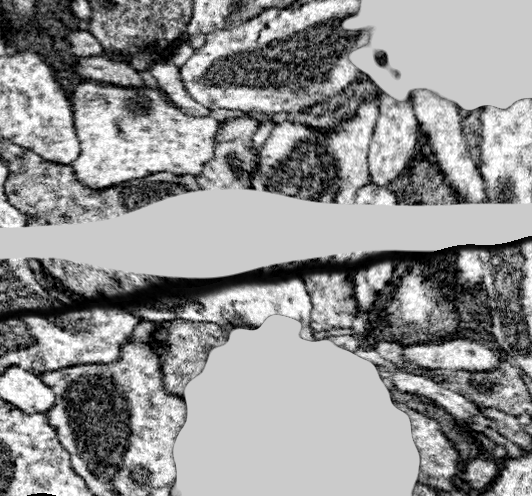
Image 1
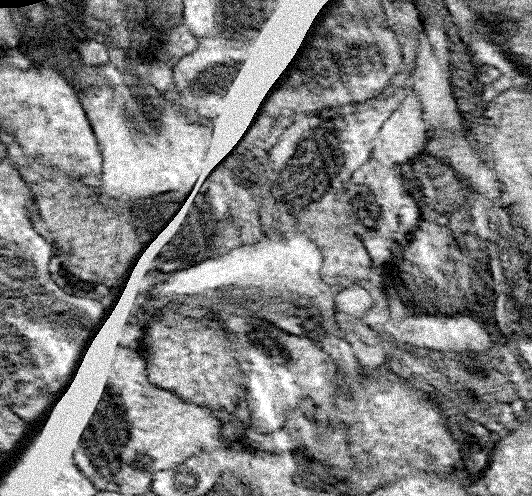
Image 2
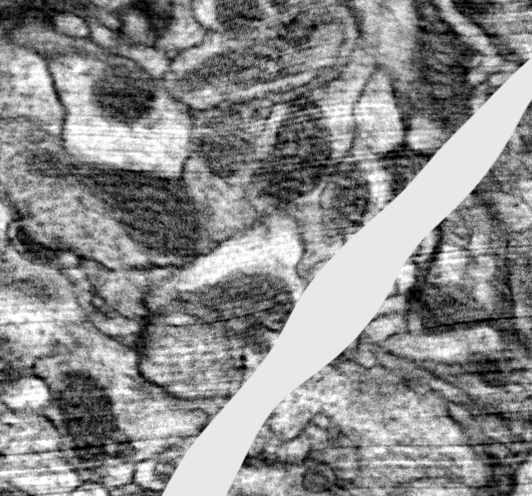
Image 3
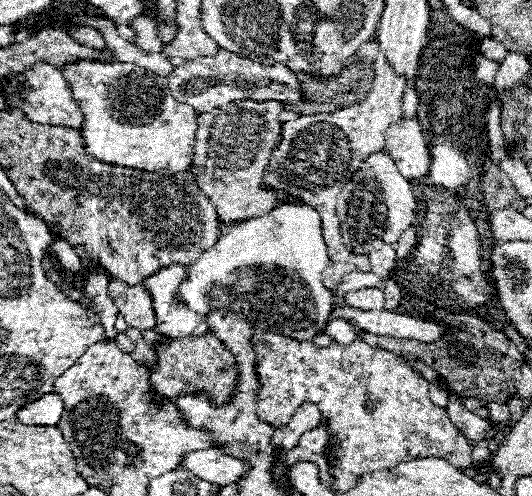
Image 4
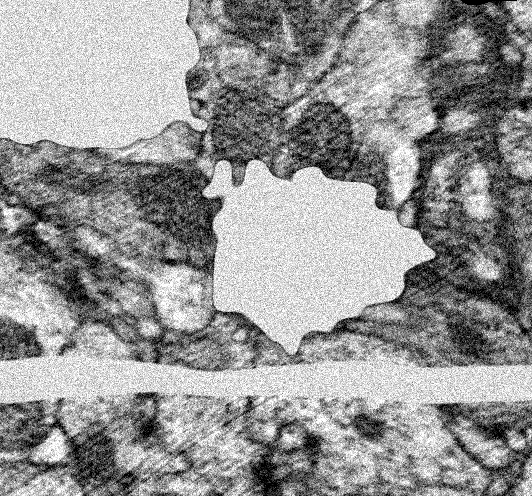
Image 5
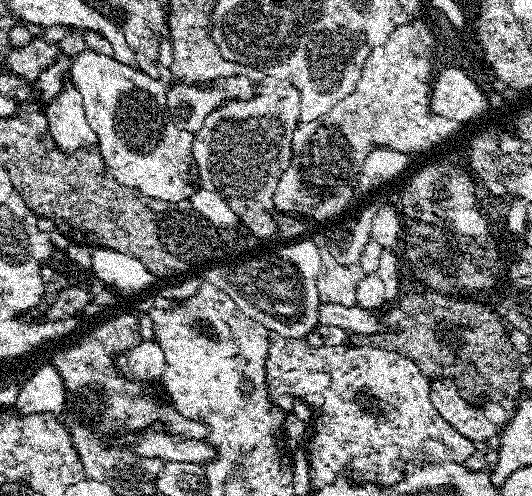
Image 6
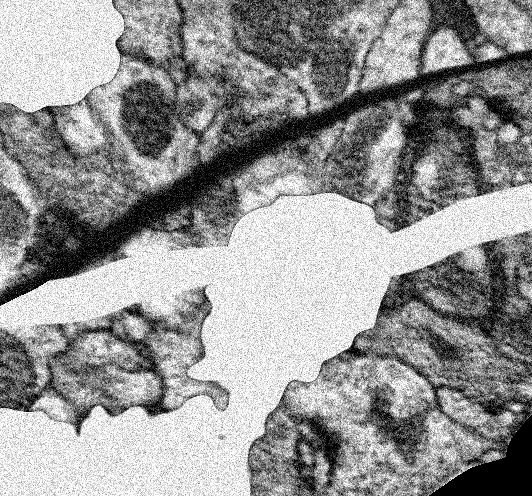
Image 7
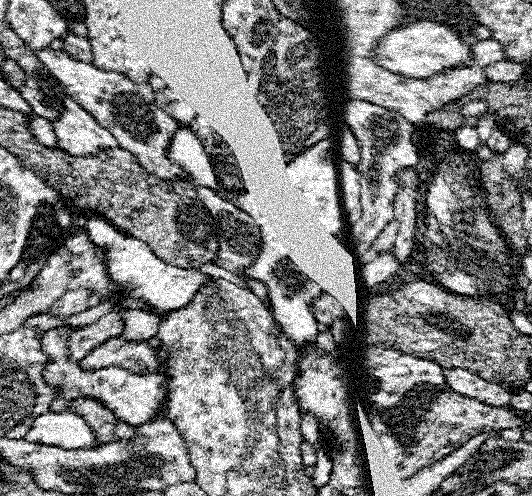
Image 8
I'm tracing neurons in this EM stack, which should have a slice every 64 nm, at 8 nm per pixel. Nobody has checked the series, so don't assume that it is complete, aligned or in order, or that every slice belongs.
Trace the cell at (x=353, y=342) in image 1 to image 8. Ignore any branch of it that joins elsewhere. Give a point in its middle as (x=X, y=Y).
(x=382, y=269)

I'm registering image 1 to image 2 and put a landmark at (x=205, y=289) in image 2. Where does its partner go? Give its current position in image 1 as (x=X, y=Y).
(x=223, y=299)

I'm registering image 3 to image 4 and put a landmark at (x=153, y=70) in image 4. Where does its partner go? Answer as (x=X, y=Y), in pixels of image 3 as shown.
(x=145, y=65)

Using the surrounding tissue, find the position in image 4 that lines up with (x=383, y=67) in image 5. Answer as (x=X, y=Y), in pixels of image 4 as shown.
(x=381, y=94)

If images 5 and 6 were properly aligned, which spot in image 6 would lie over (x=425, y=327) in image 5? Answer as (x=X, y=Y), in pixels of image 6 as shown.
(x=418, y=336)

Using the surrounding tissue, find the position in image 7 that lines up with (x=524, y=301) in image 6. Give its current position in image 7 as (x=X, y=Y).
(x=519, y=328)

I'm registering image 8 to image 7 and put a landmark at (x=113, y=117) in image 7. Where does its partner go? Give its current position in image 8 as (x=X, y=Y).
(x=100, y=116)

